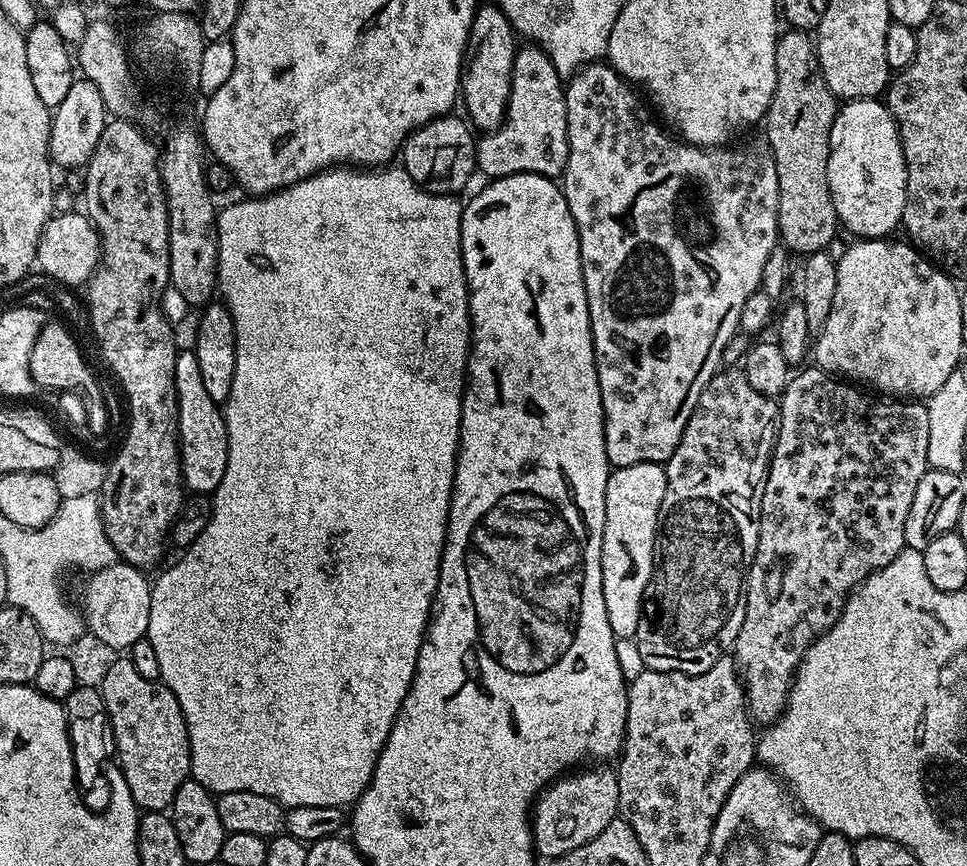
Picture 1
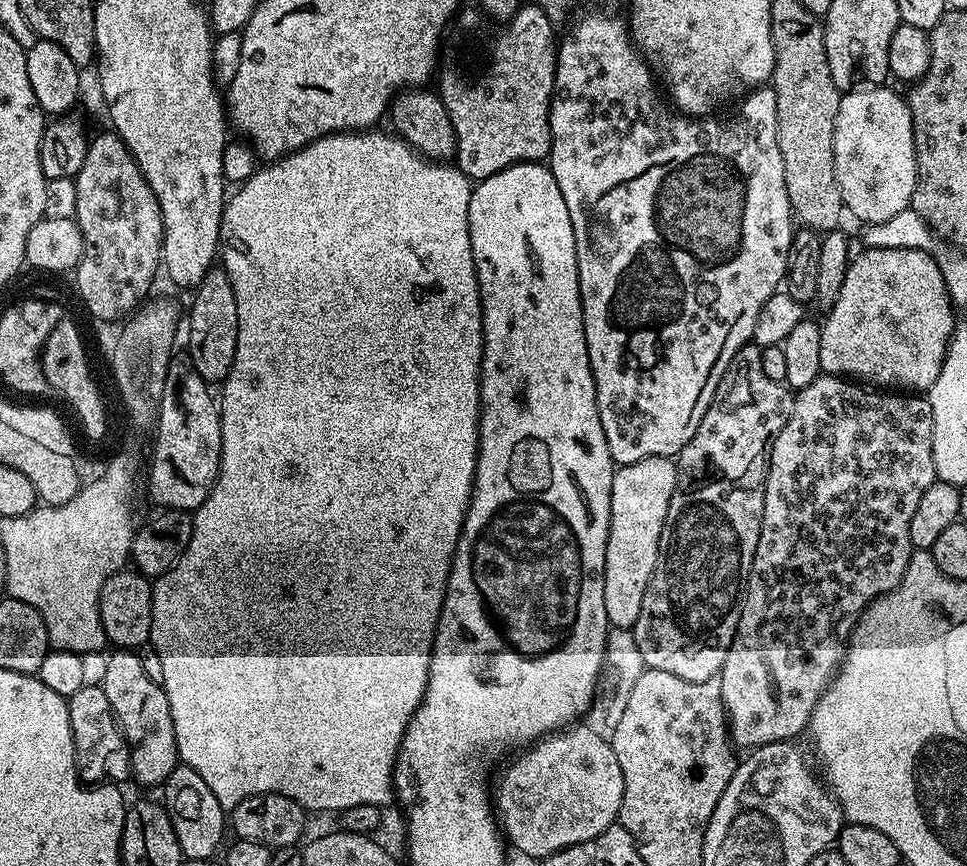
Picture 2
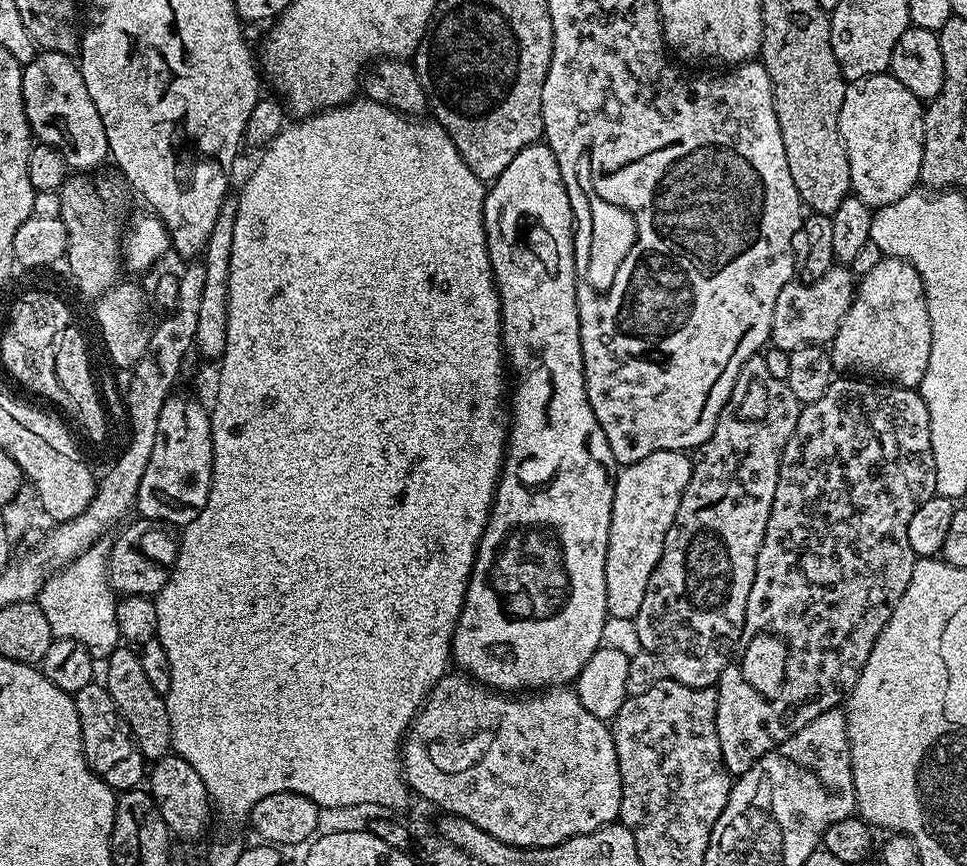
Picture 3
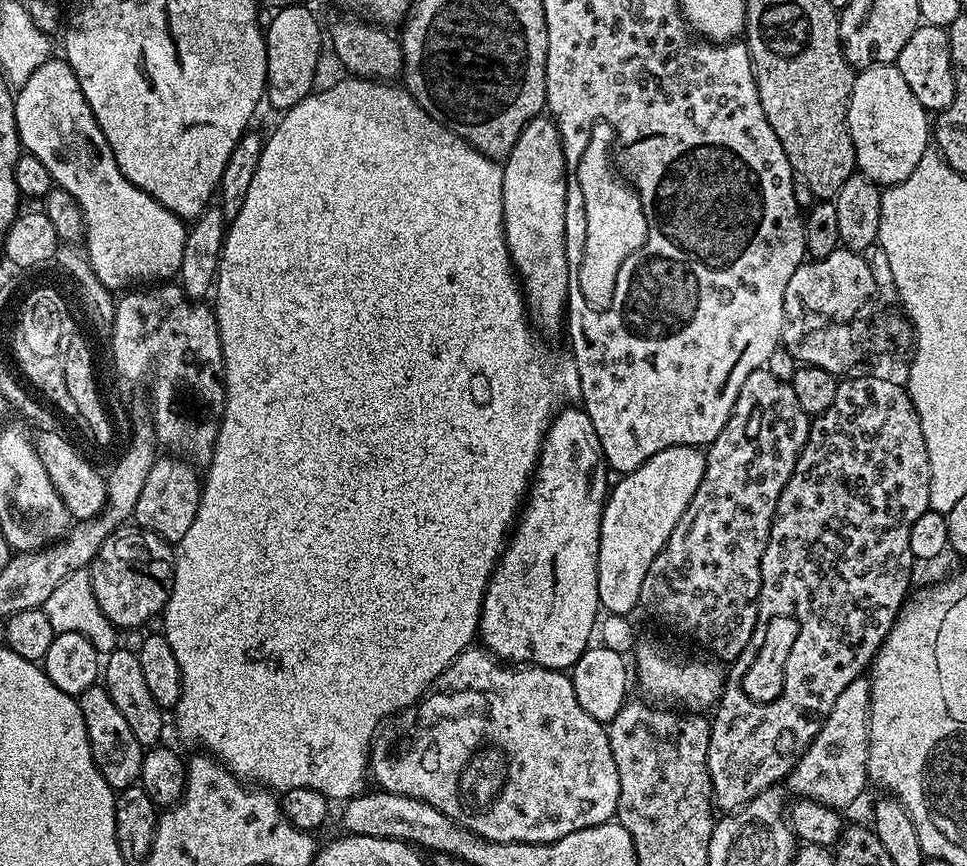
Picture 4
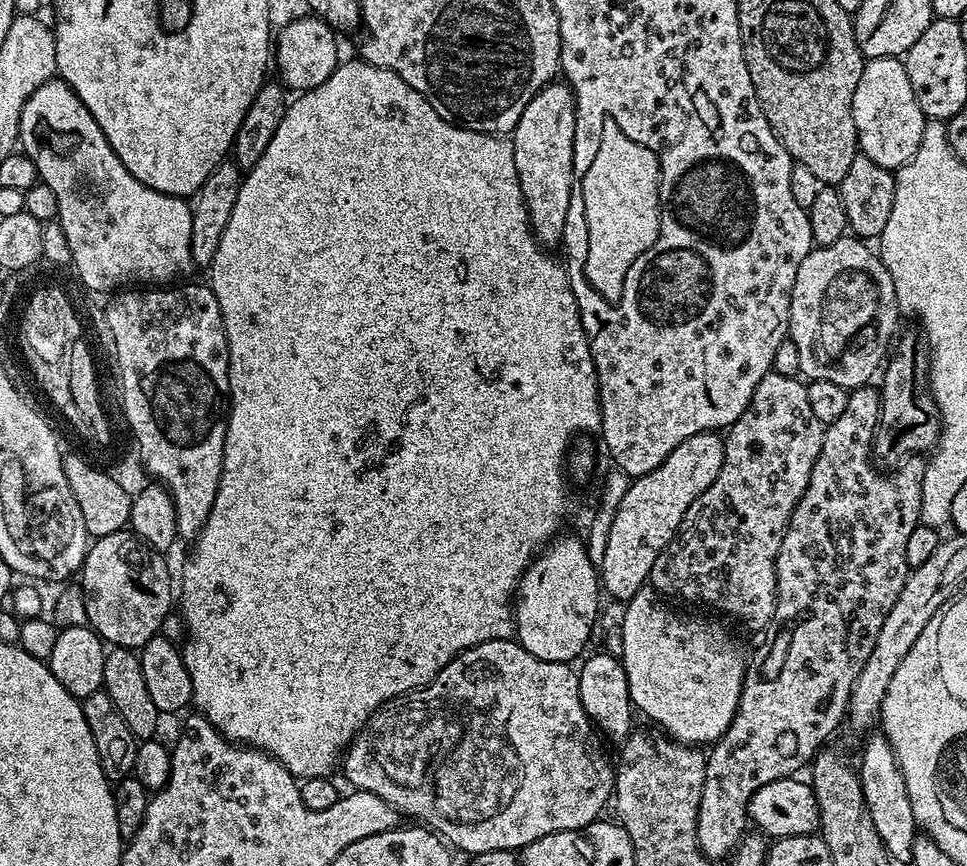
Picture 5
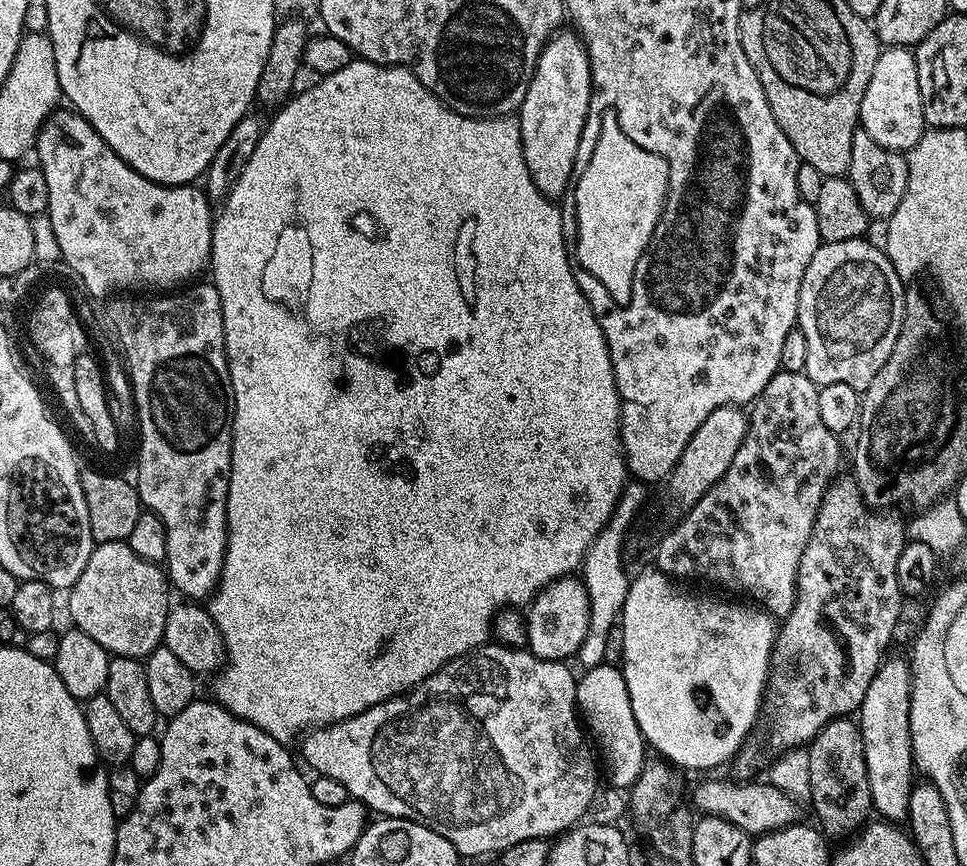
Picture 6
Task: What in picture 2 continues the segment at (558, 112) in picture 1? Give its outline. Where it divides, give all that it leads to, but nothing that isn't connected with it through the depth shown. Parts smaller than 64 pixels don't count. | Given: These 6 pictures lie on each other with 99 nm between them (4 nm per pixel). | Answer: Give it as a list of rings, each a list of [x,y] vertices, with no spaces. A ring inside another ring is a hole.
[[[531,2],[525,3],[519,8],[512,19],[503,25],[504,28],[492,40],[492,49],[489,50],[484,44],[476,44],[476,31],[480,28],[480,20],[482,16],[475,7],[465,7],[463,11],[455,17],[454,27],[447,33],[446,39],[442,44],[442,51],[438,56],[438,77],[440,76],[440,88],[438,87],[438,95],[441,102],[446,106],[446,114],[450,114],[450,122],[454,126],[454,134],[456,135],[456,154],[454,157],[455,167],[464,171],[473,181],[479,182],[490,178],[494,174],[498,174],[502,170],[506,170],[512,164],[527,164],[529,162],[544,162],[549,159],[552,151],[552,135],[550,134],[550,106],[552,105],[552,92],[556,88],[556,53],[558,51],[558,32],[552,29],[554,24],[553,17],[549,16],[538,6],[534,6]],[[489,56],[492,61],[488,64],[484,76],[480,72],[472,73],[472,59],[484,60]]]

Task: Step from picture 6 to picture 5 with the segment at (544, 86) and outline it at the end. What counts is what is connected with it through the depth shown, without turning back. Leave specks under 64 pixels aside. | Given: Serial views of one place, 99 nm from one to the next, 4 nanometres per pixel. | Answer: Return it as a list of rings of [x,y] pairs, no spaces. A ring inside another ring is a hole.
[[[564,82],[548,84],[522,110],[516,127],[510,133],[514,150],[514,170],[518,170],[518,182],[522,186],[524,201],[528,207],[528,218],[541,245],[559,245],[564,238],[566,209],[570,207],[570,182],[574,174],[574,122],[576,121],[576,101],[572,99],[572,90]]]

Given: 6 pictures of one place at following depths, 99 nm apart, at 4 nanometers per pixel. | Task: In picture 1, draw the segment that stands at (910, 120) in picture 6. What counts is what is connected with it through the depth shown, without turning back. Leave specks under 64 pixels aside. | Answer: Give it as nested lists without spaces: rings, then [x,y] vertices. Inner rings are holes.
[[[873,98],[870,100],[850,100],[839,105],[836,121],[830,130],[830,154],[826,162],[826,178],[830,186],[830,194],[834,202],[834,210],[836,211],[837,221],[841,225],[844,224],[853,232],[853,237],[856,238],[884,238],[892,232],[895,228],[901,227],[904,218],[904,207],[908,201],[908,171],[906,170],[906,158],[902,150],[902,142],[900,141],[900,127],[896,125],[896,120],[890,114],[887,103],[883,99]]]

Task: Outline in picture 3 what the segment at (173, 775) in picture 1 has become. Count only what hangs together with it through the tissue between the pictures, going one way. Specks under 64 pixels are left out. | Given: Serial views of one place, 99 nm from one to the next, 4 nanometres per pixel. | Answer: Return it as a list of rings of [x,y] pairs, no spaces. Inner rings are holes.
[[[119,646],[108,656],[108,661],[110,674],[106,687],[110,698],[114,698],[114,706],[118,706],[120,715],[123,716],[133,740],[136,741],[136,749],[148,762],[155,762],[169,755],[172,747],[170,714],[166,710],[162,693],[154,690],[154,686],[150,686],[150,681],[146,679],[139,655],[131,647]]]

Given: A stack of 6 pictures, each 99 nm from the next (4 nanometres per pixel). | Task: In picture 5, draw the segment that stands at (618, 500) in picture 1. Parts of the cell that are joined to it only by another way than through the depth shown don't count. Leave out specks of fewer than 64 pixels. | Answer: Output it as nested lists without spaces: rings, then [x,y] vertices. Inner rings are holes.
[[[719,431],[703,432],[686,438],[650,474],[631,481],[611,523],[605,557],[598,565],[598,575],[605,593],[619,602],[627,602],[649,583],[648,575],[660,551],[679,530],[686,510],[718,478],[724,461],[724,436]]]

